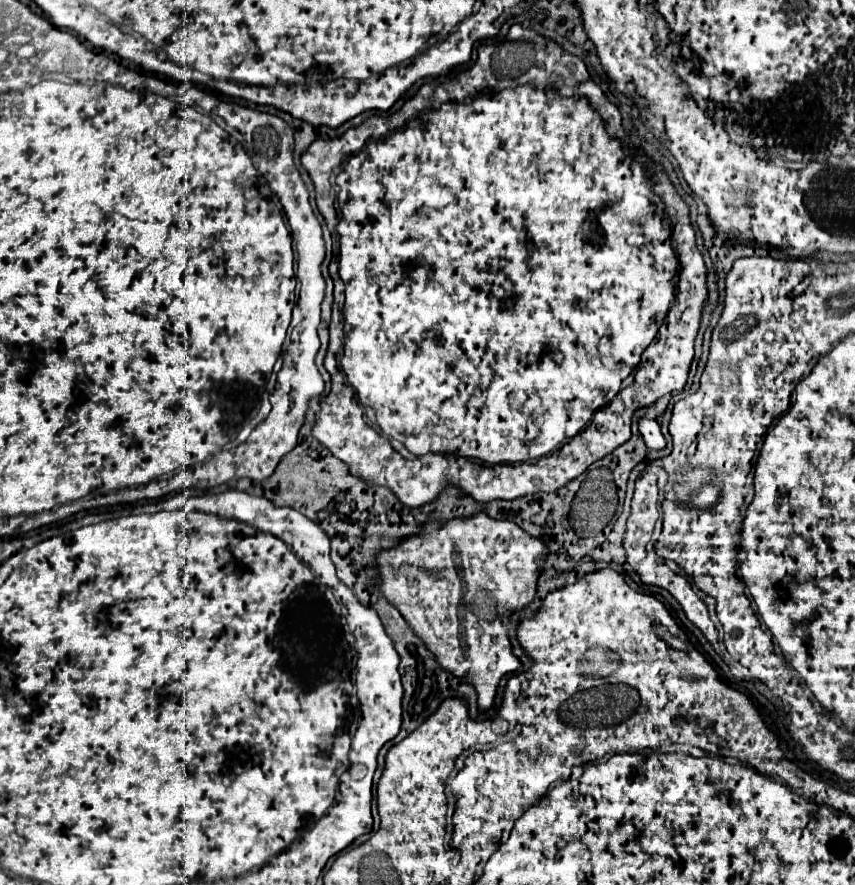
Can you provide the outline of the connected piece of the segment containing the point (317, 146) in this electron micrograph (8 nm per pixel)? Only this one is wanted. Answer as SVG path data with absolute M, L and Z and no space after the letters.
M342 138L334 140L314 140L310 148L302 154L302 166L308 170L314 186L316 186L316 204L320 214L324 216L328 228L336 228L338 216L334 208L336 192L330 186L332 166L342 164L352 154L348 142Z

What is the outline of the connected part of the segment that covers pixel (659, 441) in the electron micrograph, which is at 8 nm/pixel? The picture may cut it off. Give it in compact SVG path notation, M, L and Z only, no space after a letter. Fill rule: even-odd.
M642 418L640 420L640 434L642 434L642 438L650 450L662 450L666 446L666 440L664 440L656 420Z

